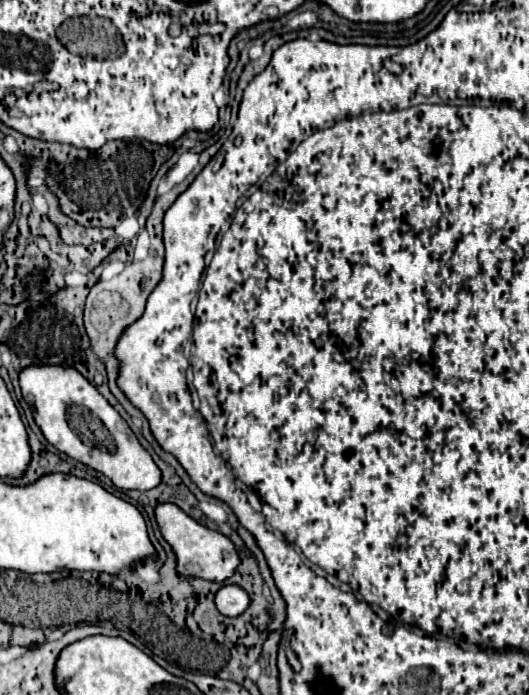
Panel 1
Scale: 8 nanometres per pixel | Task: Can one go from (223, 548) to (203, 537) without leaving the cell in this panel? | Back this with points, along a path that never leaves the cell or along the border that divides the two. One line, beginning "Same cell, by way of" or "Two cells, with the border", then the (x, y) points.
Same cell, by way of (215, 543)

